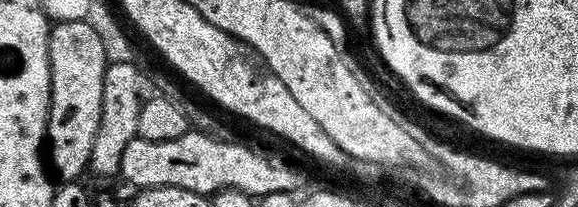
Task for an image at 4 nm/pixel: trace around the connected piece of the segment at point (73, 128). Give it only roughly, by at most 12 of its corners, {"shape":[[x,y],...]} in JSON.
{"shape":[[88,19],[52,24],[47,159],[89,171],[103,113],[103,40]]}

